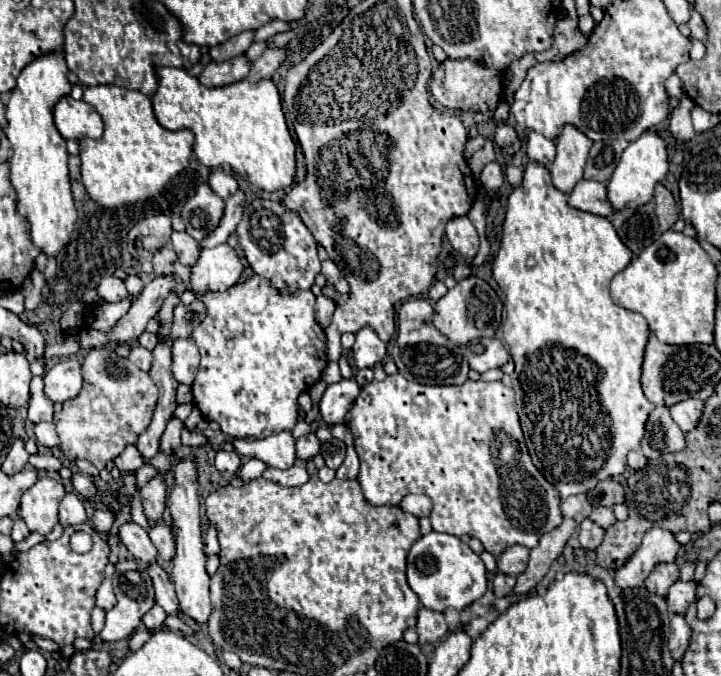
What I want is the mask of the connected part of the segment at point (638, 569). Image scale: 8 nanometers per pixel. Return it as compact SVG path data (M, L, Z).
M651 528L639 548L631 554L631 558L617 570L613 570L613 580L619 588L635 588L641 586L643 580L651 574L655 564L659 562L675 562L679 552L679 544L675 536L667 530Z

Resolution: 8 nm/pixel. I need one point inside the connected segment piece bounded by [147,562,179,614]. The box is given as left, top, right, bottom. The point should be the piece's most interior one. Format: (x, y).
(164, 592)

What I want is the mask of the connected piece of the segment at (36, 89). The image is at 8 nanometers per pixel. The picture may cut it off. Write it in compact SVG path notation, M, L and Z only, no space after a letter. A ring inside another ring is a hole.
M51 52L39 56L23 68L5 112L5 134L13 146L11 184L15 188L15 206L17 212L29 222L31 242L47 258L55 258L59 252L63 252L77 222L77 210L71 196L67 170L69 154L65 148L65 138L53 124L53 106L69 92L71 84L67 80L67 64L63 52Z

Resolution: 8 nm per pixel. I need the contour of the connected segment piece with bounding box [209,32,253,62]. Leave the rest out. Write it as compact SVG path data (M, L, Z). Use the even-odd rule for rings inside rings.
M243 32L243 34L237 34L235 38L227 40L225 44L219 44L215 48L209 50L211 54L211 60L213 62L225 62L225 60L231 60L235 56L241 56L249 44L253 42L253 32Z

